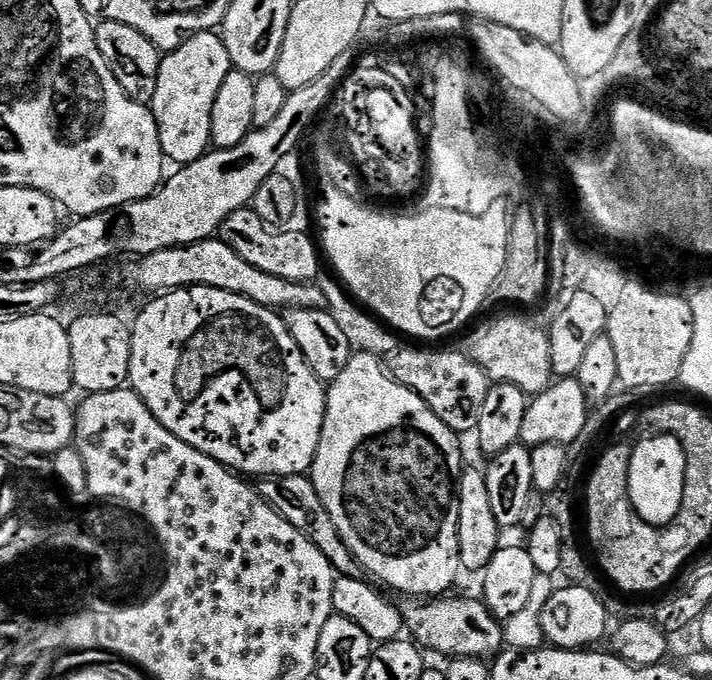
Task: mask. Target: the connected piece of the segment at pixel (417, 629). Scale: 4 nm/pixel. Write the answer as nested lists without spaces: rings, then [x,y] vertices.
[[[445,594],[439,598],[401,599],[398,611],[404,618],[405,629],[409,633],[412,631],[411,639],[429,653],[441,652],[444,658],[469,656],[478,660],[495,657],[505,647],[501,621],[490,614],[483,599],[459,600],[452,595]]]

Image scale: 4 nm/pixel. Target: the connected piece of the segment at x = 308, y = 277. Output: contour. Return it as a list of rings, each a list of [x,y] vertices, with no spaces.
[[[246,207],[234,210],[234,214],[222,222],[218,236],[230,250],[234,250],[234,254],[238,254],[238,258],[246,258],[250,266],[258,266],[258,270],[266,270],[266,274],[274,274],[274,278],[303,284],[315,281],[320,272],[320,260],[322,264],[321,253],[306,233],[290,231],[269,227],[251,207]]]

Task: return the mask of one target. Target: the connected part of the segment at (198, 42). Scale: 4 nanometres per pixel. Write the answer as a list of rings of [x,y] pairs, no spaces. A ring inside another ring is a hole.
[[[215,31],[196,32],[161,59],[158,86],[151,102],[158,122],[162,150],[173,165],[183,166],[202,158],[212,144],[212,111],[226,74],[234,71],[224,39]]]

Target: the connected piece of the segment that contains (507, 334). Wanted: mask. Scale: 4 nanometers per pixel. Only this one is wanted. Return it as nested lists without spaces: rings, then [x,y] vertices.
[[[500,316],[497,320],[477,323],[468,336],[466,351],[487,374],[489,381],[513,384],[529,394],[544,392],[553,383],[550,342],[547,331],[520,316]]]

